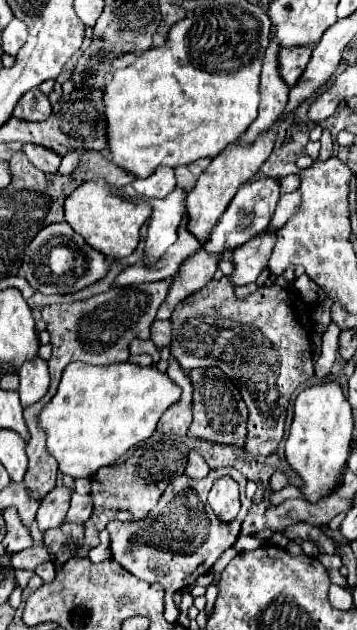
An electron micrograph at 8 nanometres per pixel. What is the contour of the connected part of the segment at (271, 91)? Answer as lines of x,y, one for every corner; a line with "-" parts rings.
272,38
266,56
264,56
264,68
262,68
262,82
260,82
260,92
262,92
262,100
260,100
260,110
258,110
258,118
252,122
252,126
244,132
244,136
238,140
238,144
246,144
256,140
256,136
264,130
268,130
268,126
272,126
280,114
284,112
284,106
288,102
288,86
280,76
280,68
278,68
278,50
280,44
276,42
276,38

